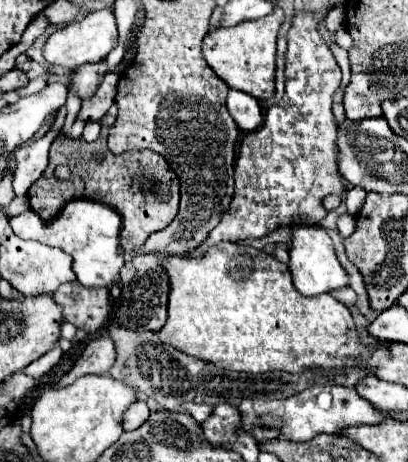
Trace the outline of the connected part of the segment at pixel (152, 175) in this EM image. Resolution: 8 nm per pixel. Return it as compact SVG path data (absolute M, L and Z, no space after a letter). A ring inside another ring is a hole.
M111 105L107 115L101 119L101 135L93 143L81 139L57 137L49 151L49 167L31 185L27 197L31 209L39 213L45 221L57 217L63 205L73 199L89 199L113 207L123 221L121 249L125 253L133 253L147 241L147 237L153 231L165 229L175 219L179 209L179 181L173 169L167 165L167 161L159 153L153 153L149 149L113 155L107 149L107 131L113 127L115 119L117 119L117 105ZM95 153L103 153L103 161L95 161ZM63 161L71 167L71 179L65 183L53 177L53 169Z

